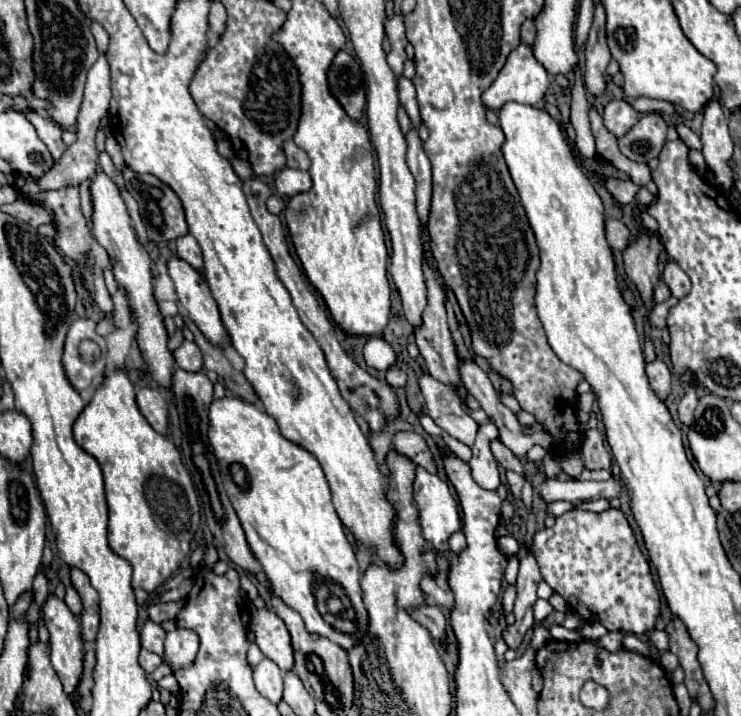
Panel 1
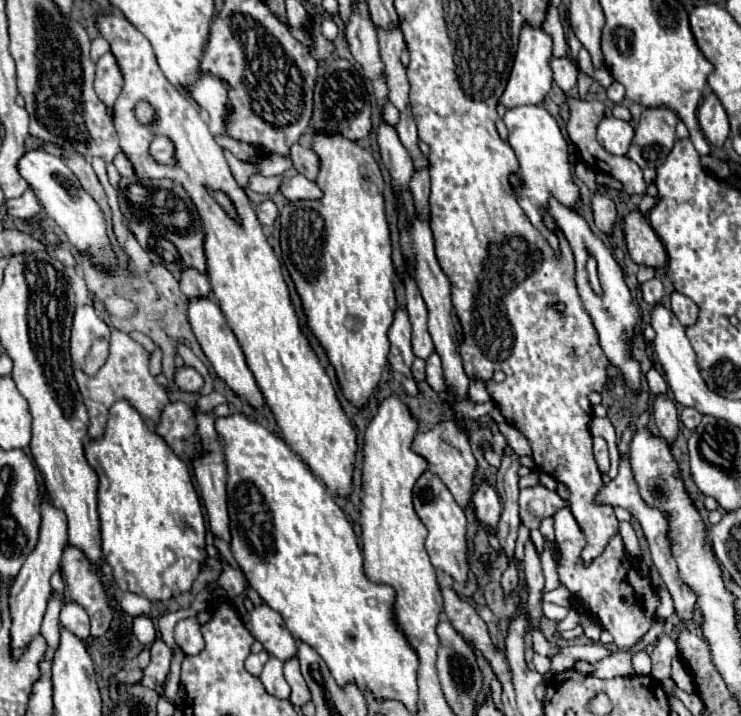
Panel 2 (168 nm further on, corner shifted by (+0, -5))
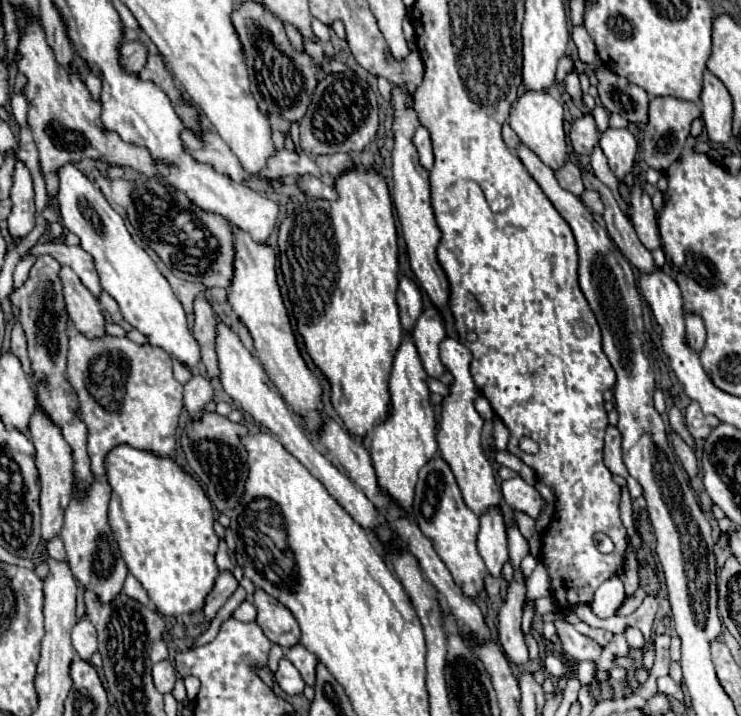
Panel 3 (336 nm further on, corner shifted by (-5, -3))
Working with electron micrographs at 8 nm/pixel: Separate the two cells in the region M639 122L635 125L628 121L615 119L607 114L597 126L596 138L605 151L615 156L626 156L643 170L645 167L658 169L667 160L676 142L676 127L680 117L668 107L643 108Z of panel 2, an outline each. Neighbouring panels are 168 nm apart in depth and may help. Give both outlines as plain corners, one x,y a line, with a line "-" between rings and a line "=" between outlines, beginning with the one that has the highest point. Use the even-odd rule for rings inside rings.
668,107
643,108
626,157
645,167
658,169
667,160
676,142
676,127
680,117
=
607,114
597,126
596,138
605,151
615,156
626,156
634,136
635,125

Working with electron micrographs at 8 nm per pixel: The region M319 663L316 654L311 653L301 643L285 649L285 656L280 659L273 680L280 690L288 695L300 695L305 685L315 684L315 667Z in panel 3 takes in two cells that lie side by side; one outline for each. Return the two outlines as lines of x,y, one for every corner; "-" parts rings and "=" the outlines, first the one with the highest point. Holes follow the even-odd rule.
298,643
294,647
290,647
290,649
285,649
285,657
296,667
305,685
315,684
315,667
319,663
316,654
311,653
301,643
=
285,656
279,661
277,670
273,673
273,680
280,690
288,695
300,695
304,692
305,684
302,676

